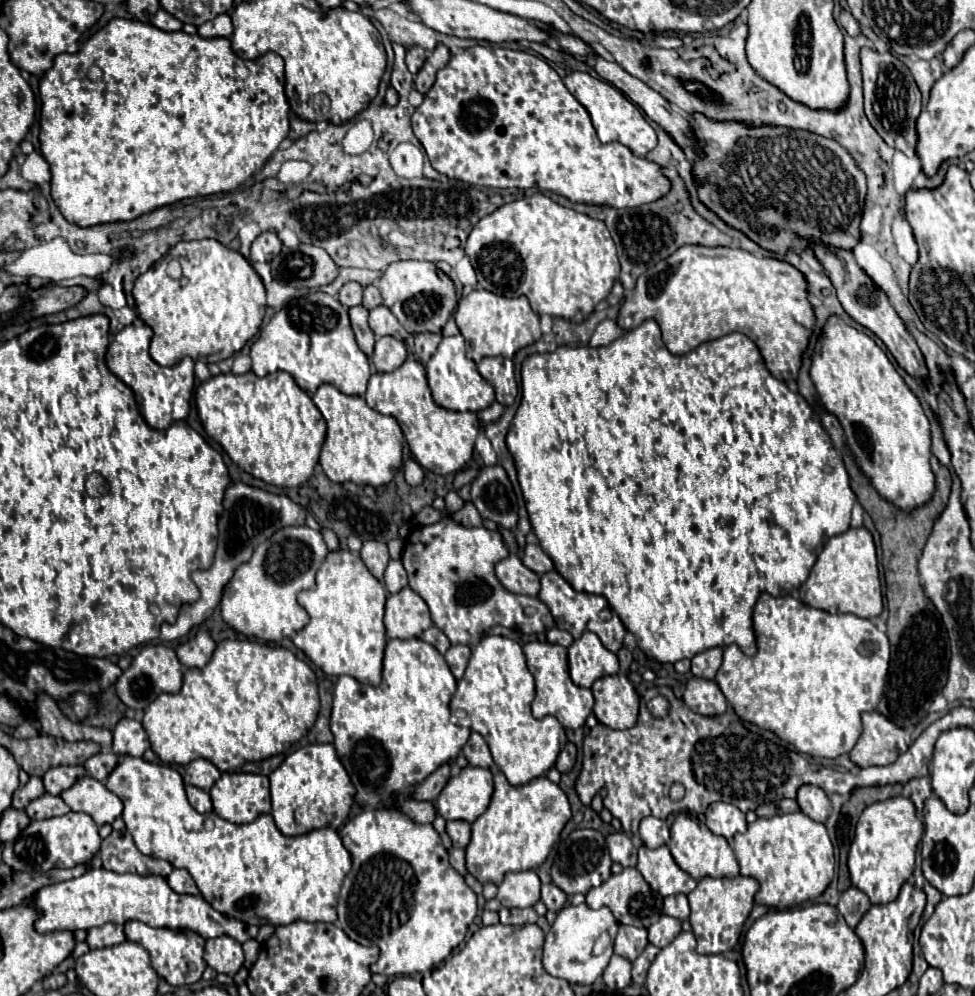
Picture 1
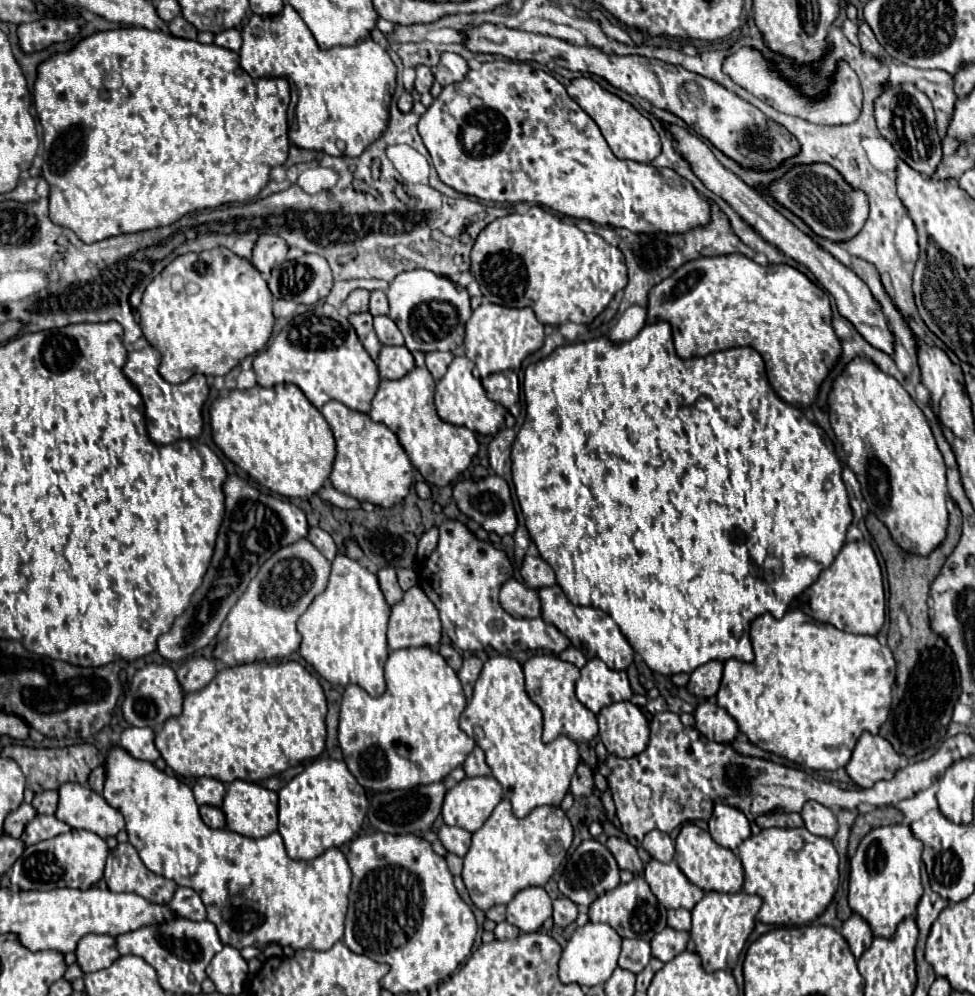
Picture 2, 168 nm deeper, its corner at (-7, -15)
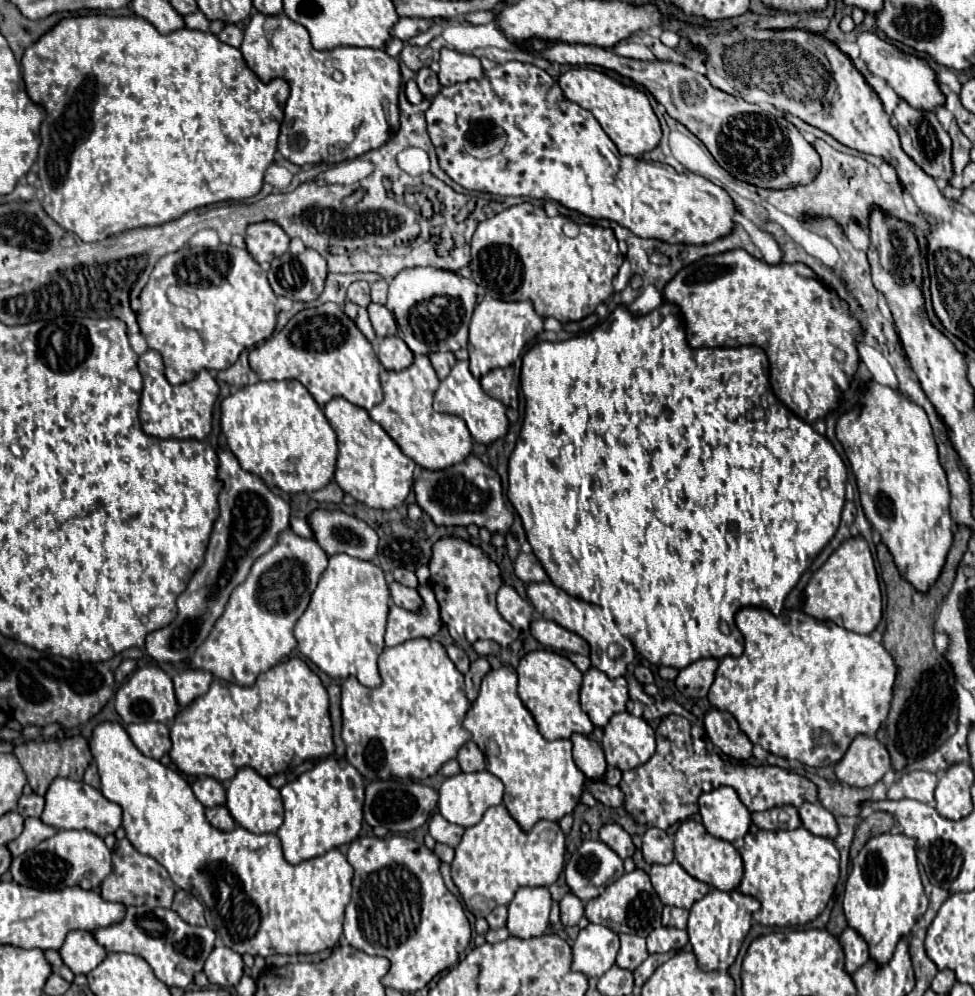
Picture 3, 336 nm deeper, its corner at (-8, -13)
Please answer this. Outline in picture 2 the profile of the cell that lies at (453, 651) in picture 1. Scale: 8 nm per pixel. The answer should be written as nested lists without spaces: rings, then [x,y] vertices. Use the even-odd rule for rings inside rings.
[[[471,655],[469,659],[463,661],[463,667],[461,667],[459,673],[457,673],[459,679],[461,679],[461,685],[463,685],[463,691],[465,691],[467,701],[469,701],[471,695],[473,695],[473,687],[475,687],[475,681],[477,681],[481,669],[483,669],[483,661],[481,661],[479,657]]]

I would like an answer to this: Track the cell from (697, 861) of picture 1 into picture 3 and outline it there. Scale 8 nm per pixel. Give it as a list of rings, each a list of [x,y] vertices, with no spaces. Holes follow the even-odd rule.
[[[688,819],[688,821],[682,821],[682,825],[678,827],[676,831],[676,861],[698,881],[702,883],[708,883],[710,887],[716,887],[720,891],[732,891],[732,889],[738,889],[740,881],[742,881],[742,873],[744,873],[744,867],[742,867],[742,857],[740,853],[734,849],[732,843],[728,841],[722,841],[722,839],[716,839],[712,837],[702,823],[694,821],[694,819]]]

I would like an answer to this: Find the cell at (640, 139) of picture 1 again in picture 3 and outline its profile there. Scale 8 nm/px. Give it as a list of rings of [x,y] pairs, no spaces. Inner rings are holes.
[[[582,67],[582,69],[570,69],[564,75],[560,75],[558,85],[562,87],[566,99],[578,103],[580,107],[588,109],[596,121],[602,125],[606,135],[614,141],[618,151],[622,155],[632,155],[632,157],[642,157],[644,153],[652,151],[658,147],[658,141],[662,137],[660,121],[654,115],[648,97],[632,87],[626,87],[612,77],[608,77],[602,71]]]

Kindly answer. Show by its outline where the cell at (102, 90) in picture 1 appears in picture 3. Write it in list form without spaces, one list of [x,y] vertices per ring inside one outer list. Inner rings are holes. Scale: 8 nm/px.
[[[86,15],[86,17],[72,17],[72,19],[62,19],[50,33],[46,33],[38,43],[34,43],[30,49],[26,49],[24,57],[22,57],[22,69],[24,69],[24,81],[26,81],[26,91],[28,91],[28,97],[38,105],[46,109],[46,119],[42,121],[42,127],[40,127],[40,139],[42,139],[42,145],[40,145],[40,151],[38,151],[38,179],[40,179],[40,187],[44,191],[44,199],[42,199],[42,205],[44,205],[44,211],[60,225],[64,227],[66,231],[72,231],[76,233],[82,241],[100,241],[100,239],[106,239],[110,235],[116,235],[116,233],[122,233],[122,231],[128,231],[128,229],[136,229],[136,227],[152,227],[152,225],[162,225],[162,223],[168,223],[168,221],[174,221],[178,217],[182,217],[186,211],[192,211],[192,209],[198,209],[198,207],[206,207],[206,205],[212,205],[212,203],[220,203],[220,201],[226,201],[226,199],[234,199],[234,201],[240,201],[240,199],[248,199],[248,197],[254,197],[260,189],[262,189],[262,183],[264,183],[264,171],[266,167],[274,161],[274,155],[276,155],[276,139],[280,135],[280,123],[284,119],[284,105],[290,97],[290,85],[284,81],[284,79],[272,79],[270,83],[262,83],[244,63],[242,59],[242,53],[226,43],[222,43],[218,37],[214,37],[212,33],[204,33],[204,31],[192,31],[192,29],[178,29],[178,31],[172,31],[168,35],[162,35],[156,31],[156,27],[152,23],[148,23],[146,19],[142,17],[108,17],[108,15]]]

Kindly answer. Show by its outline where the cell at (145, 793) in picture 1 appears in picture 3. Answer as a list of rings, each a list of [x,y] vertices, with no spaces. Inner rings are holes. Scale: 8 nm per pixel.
[[[102,723],[94,729],[90,749],[102,781],[102,795],[118,803],[124,811],[126,837],[136,851],[156,859],[170,875],[170,879],[194,897],[202,901],[206,909],[208,927],[214,929],[218,943],[244,955],[268,957],[274,953],[320,953],[342,937],[344,909],[352,891],[352,865],[338,849],[332,849],[320,857],[292,865],[284,859],[280,839],[274,833],[254,835],[242,827],[232,831],[220,831],[212,827],[204,817],[204,805],[194,797],[184,777],[160,761],[142,755],[120,723]]]

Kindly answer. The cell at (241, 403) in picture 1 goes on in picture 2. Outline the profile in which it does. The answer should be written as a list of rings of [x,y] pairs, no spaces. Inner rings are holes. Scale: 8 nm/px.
[[[281,383],[273,387],[255,385],[245,391],[233,389],[211,403],[209,417],[215,445],[259,485],[283,497],[305,499],[327,481],[335,459],[333,433],[325,417],[297,385]]]

